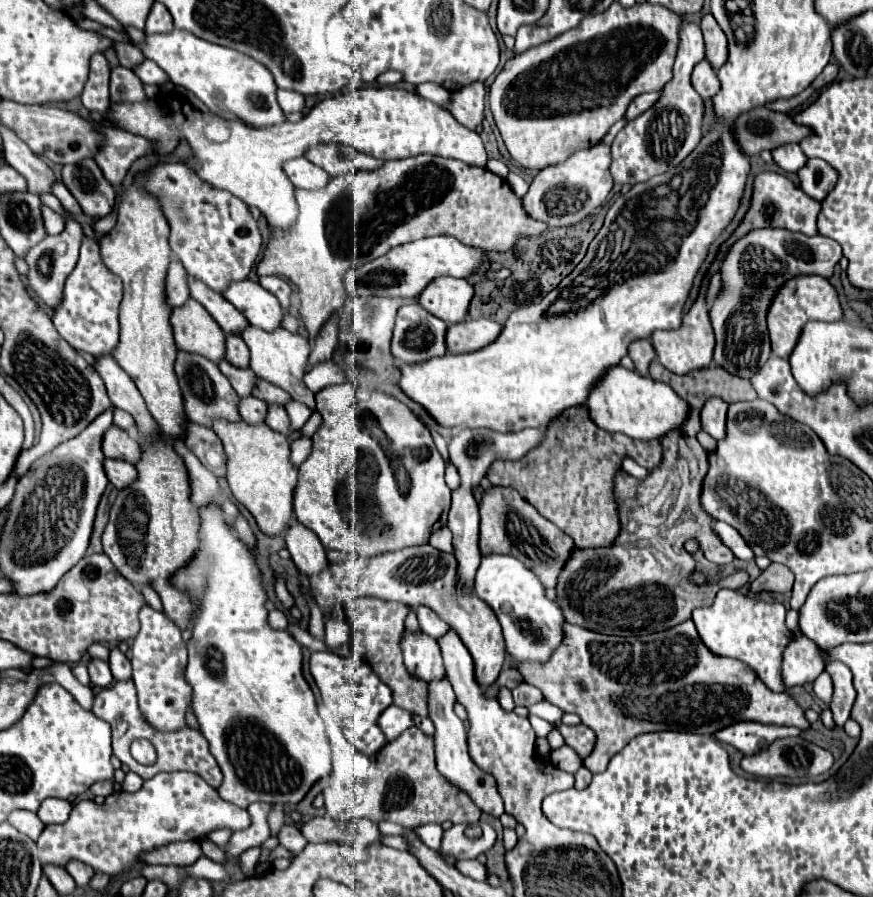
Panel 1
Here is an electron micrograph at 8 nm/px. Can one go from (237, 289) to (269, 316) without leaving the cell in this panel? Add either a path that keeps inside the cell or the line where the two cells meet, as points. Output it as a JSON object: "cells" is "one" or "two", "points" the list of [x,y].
{"cells":"one","points":[[269,309]]}

